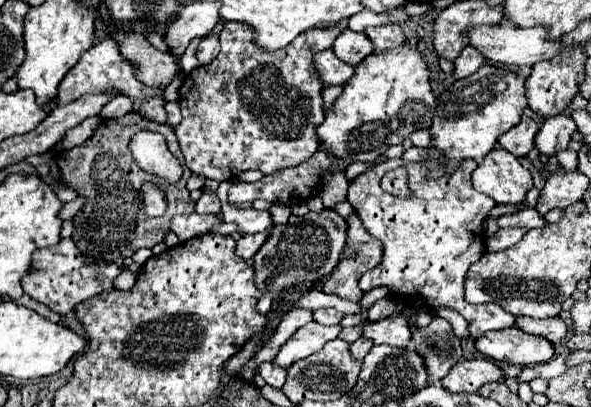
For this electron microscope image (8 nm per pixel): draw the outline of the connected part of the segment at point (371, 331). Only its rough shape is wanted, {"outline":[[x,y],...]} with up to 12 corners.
{"outline":[[400,315],[362,325],[376,345],[406,349],[410,327]]}

